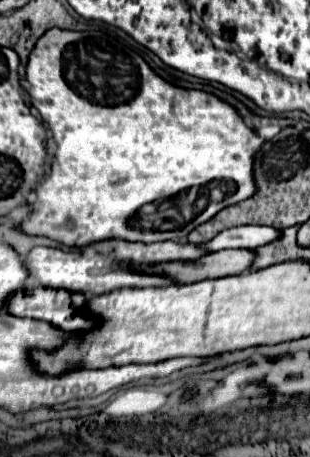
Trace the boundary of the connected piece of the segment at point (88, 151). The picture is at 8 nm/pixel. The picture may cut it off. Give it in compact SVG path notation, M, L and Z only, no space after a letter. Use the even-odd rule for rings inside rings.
M49 29L45 31L37 43L35 49L29 55L27 63L27 81L31 85L29 97L33 97L33 105L41 113L43 121L53 131L53 139L57 143L55 161L51 163L51 175L45 183L37 187L37 201L35 201L35 213L21 225L25 233L31 235L45 235L59 243L65 243L69 247L87 245L87 241L99 241L101 237L123 237L125 241L143 241L143 243L155 243L155 241L179 241L185 239L191 229L199 227L201 223L215 217L221 209L235 205L239 201L245 201L257 193L257 183L253 175L253 163L257 151L263 147L265 139L259 137L249 125L243 123L241 115L233 105L227 101L205 93L197 89L183 89L177 85L167 83L161 79L153 69L143 61L139 53L125 45L117 45L115 39L109 39L105 35L99 35L99 31L65 31L65 29Z

